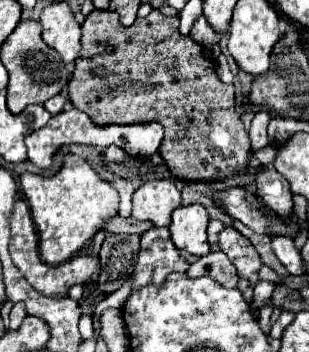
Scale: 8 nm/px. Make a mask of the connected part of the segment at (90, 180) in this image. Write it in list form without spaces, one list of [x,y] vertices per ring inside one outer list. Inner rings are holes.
[[[73,154],[65,156],[63,168],[51,178],[23,174],[21,188],[39,234],[41,258],[51,266],[77,256],[81,248],[93,240],[95,232],[103,230],[103,224],[119,214],[117,190],[109,182],[101,180],[83,158]]]

